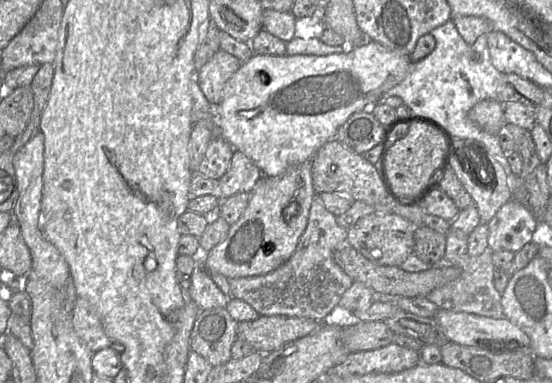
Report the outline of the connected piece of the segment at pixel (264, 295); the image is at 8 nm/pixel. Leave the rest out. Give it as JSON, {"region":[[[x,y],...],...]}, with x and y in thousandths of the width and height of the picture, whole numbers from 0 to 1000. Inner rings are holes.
{"region":[[[571,512],[556,593],[524,679],[480,718],[413,728],[420,775],[449,791],[469,825],[516,822],[585,838],[641,736],[603,674],[605,655],[630,634],[629,611],[630,601],[611,585],[609,567]]]}

